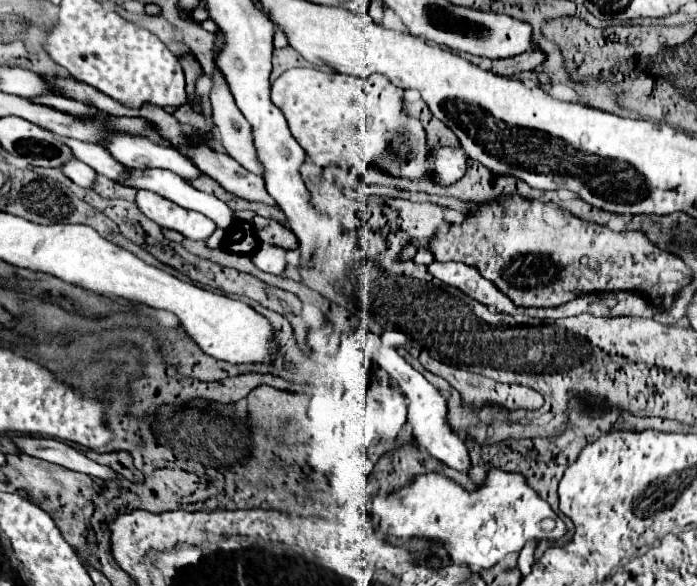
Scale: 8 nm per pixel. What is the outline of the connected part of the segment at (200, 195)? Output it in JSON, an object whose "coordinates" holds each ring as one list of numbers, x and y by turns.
{"coordinates":[[129,168,129,172,125,172,121,176,121,180,117,180,117,182,121,186,129,186,129,188,137,188,137,190,141,190,141,188,151,190,151,192,179,204,181,208,201,212,207,218,211,218,221,230,227,230,233,222,233,212,229,210,229,206,225,206,225,202,221,202,215,196,195,190,191,184,187,184,183,178,179,178,177,174,173,174,169,170,133,170,133,168]]}

